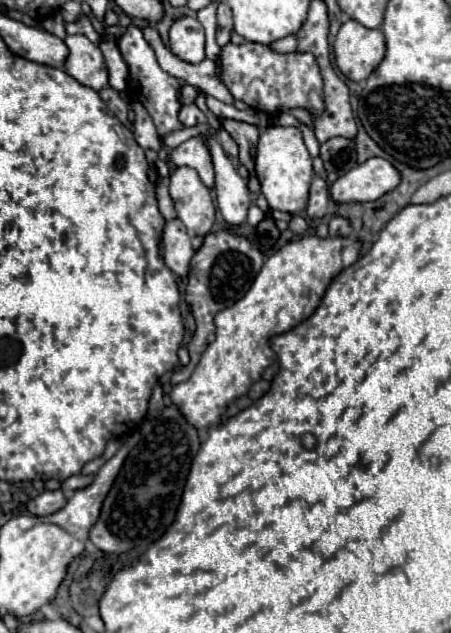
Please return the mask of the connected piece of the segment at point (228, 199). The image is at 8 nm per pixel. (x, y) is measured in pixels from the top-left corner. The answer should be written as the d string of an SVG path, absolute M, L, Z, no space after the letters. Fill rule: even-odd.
M207 137L207 145L215 165L215 195L219 213L223 215L227 225L239 227L245 223L247 209L251 203L247 181L239 177L215 137Z

